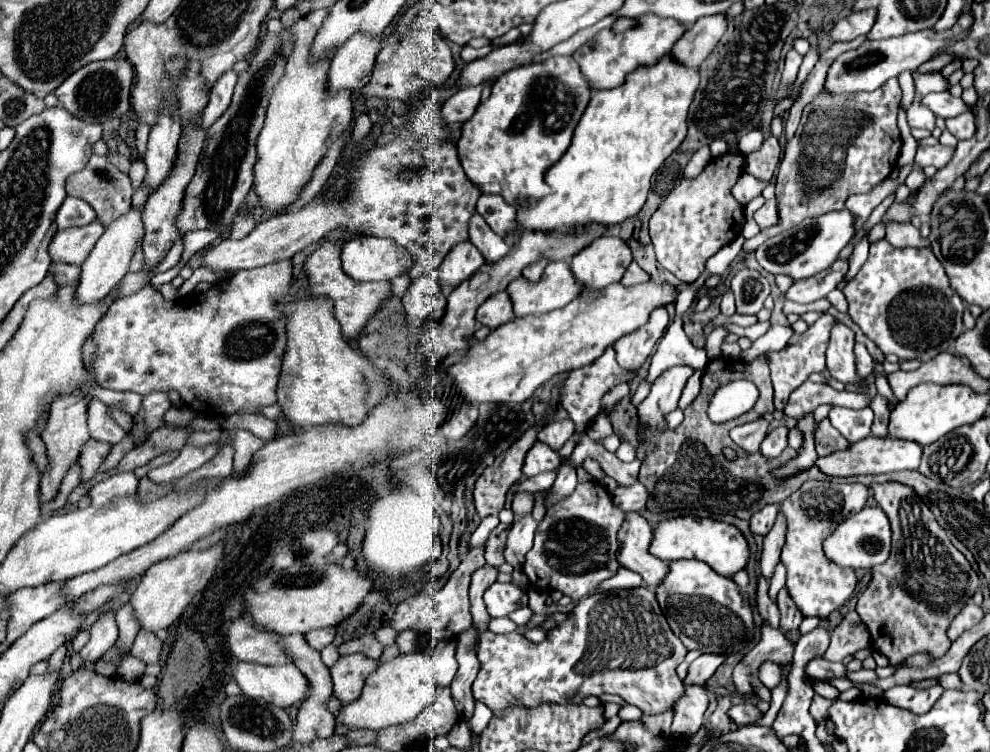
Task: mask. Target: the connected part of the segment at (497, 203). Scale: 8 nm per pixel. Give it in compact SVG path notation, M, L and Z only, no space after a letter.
M482 194L476 204L476 212L484 216L488 226L498 232L498 236L504 236L514 228L514 216L516 208L506 204L506 200L498 194Z

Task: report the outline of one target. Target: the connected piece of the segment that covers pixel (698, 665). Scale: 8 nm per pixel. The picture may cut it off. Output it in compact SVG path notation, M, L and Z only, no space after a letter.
M704 654L704 656L696 658L688 666L688 676L682 680L682 684L690 686L690 684L704 684L704 682L708 682L722 662L724 662L724 656L718 656L718 654Z

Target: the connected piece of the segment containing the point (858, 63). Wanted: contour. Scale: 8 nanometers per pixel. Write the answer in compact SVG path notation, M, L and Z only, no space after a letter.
M962 16L962 20L958 20L958 24L950 32L946 32L946 36L938 36L936 32L926 30L926 32L914 32L910 36L890 38L890 40L880 40L880 42L866 40L862 46L844 52L842 56L838 56L832 62L832 66L826 74L824 92L828 92L828 94L872 92L872 90L880 88L884 82L888 82L890 78L896 78L904 70L914 72L922 62L930 60L934 56L934 52L938 48L942 48L942 44L950 44L950 40L956 40L958 36L966 36L968 30L970 30L970 16Z

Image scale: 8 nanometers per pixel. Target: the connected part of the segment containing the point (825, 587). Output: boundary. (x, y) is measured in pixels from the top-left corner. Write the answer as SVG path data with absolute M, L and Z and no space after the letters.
M808 480L782 502L788 520L786 544L782 548L782 562L788 570L788 590L804 616L826 618L838 610L856 588L856 574L850 568L830 564L822 552L822 540L840 524L846 516L860 512L870 496L870 488L864 484L836 484Z

